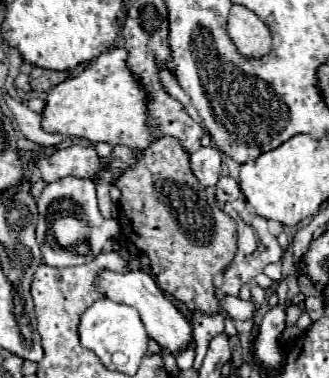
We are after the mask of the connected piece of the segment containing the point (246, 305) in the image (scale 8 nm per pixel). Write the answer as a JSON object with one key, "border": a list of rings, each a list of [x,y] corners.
{"border":[[[224,297],[218,301],[220,309],[232,317],[232,319],[250,319],[254,315],[254,303],[252,301],[242,301],[240,297]]]}

